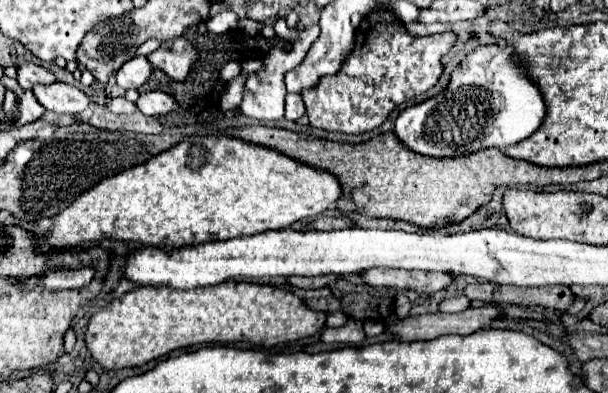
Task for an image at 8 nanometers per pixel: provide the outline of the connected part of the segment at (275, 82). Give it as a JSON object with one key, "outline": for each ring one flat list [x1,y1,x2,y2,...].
{"outline":[[279,18,274,26,275,34,284,40,290,40,292,42,292,48,290,50,282,50,282,48,272,48,268,52,268,56,264,58,264,70,250,76,246,86,244,86,244,100,240,104,240,110,242,114,250,116,250,118,256,118,256,120,262,120,262,122,268,122,268,120,280,120,284,116,284,100,286,97,287,89,284,83,284,76,288,70,296,68,302,64,302,60,306,58,306,52,308,48,312,46,312,42,318,38,320,34,320,28,318,26,310,26,306,30,293,30,290,29,284,18]]}

